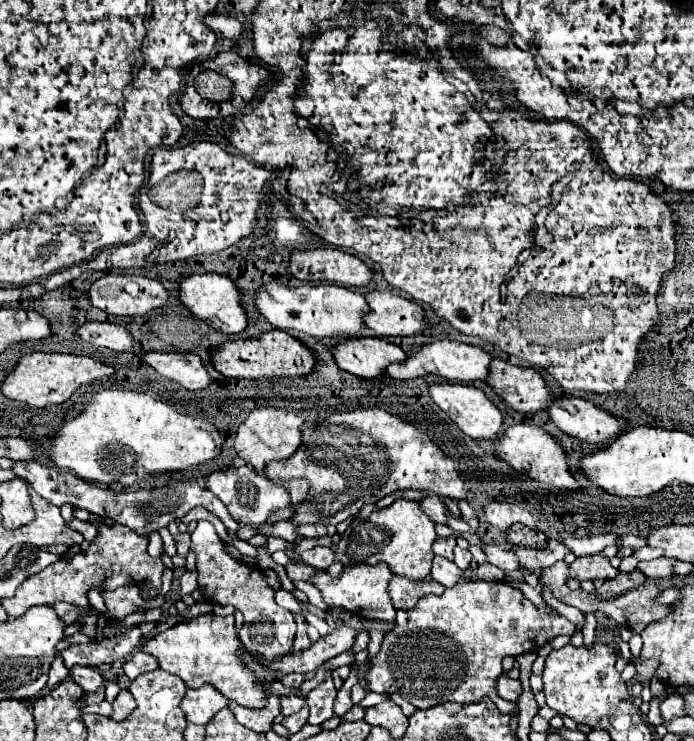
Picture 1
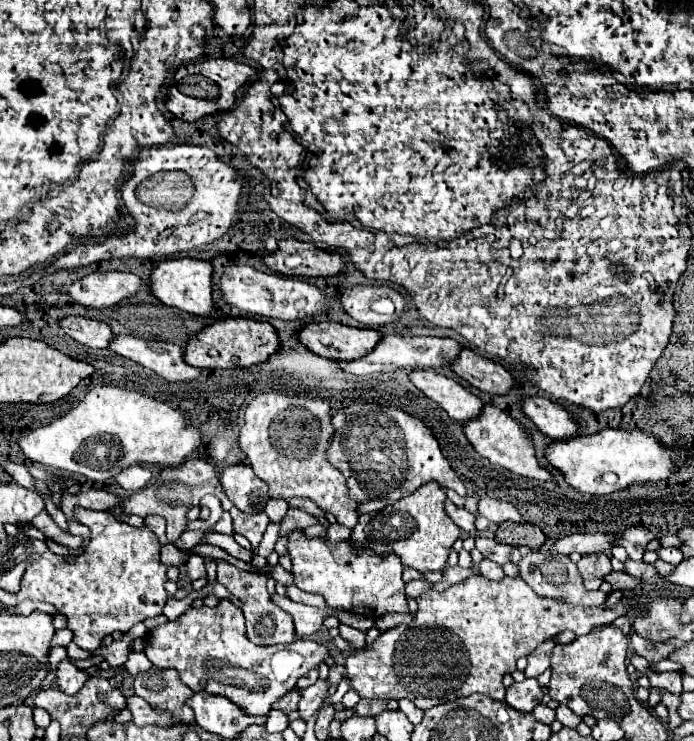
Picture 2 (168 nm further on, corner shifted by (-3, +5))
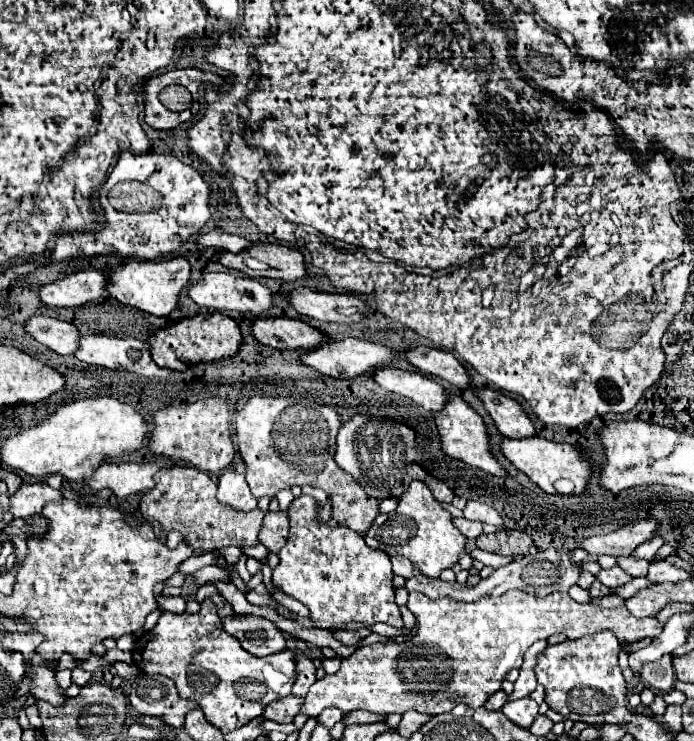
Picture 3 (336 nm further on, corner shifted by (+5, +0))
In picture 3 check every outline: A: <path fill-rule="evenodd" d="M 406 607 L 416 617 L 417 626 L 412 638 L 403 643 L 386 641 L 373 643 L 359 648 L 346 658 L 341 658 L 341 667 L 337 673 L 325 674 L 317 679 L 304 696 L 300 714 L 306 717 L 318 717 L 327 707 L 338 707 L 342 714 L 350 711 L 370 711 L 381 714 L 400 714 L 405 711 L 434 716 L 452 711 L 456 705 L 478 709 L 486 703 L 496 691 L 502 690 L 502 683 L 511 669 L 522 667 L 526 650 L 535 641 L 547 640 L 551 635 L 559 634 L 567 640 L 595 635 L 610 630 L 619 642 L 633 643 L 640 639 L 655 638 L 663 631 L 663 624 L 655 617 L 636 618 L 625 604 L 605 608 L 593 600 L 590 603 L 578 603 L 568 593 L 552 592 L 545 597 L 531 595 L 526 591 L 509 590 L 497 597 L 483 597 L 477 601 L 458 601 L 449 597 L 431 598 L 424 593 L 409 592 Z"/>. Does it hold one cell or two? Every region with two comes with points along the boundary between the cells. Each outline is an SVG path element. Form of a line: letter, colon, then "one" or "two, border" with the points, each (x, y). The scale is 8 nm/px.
A: one

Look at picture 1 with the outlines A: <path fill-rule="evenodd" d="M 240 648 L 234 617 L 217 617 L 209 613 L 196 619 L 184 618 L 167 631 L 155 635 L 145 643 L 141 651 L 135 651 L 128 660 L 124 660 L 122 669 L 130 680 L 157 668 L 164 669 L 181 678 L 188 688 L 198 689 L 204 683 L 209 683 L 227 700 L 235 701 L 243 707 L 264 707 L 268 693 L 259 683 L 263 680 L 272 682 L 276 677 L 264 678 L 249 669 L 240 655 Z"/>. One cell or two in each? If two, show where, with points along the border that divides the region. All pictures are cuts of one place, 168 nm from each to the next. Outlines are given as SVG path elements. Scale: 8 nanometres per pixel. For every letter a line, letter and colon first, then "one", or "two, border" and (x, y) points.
A: two, border (142, 650), (151, 654), (156, 659), (159, 667)

